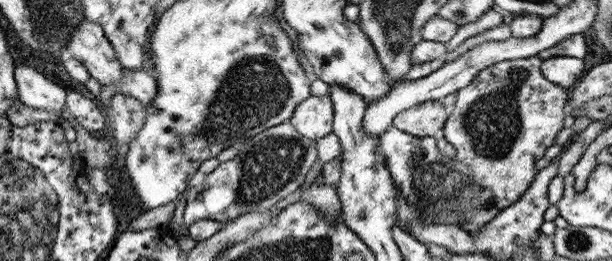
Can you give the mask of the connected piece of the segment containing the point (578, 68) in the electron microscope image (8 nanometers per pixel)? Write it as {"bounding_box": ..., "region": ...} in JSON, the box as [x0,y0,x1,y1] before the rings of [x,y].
{"bounding_box":[539,57,585,89],"region":[[[551,57],[542,60],[539,70],[553,86],[559,85],[566,89],[584,74],[585,62],[581,58]]]}

